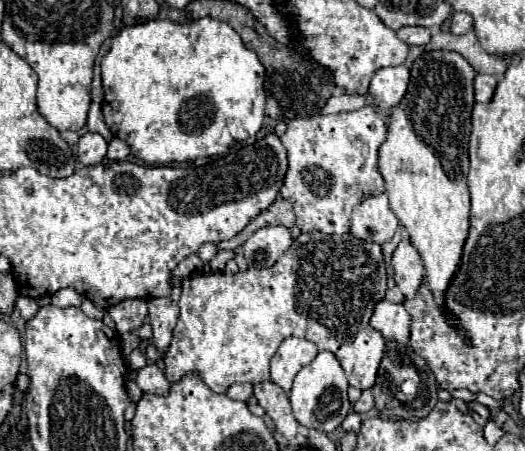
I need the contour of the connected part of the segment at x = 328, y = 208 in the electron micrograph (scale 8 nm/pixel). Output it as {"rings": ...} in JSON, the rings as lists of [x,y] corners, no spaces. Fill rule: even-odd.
{"rings":[[[371,105],[349,113],[287,121],[287,131],[281,141],[289,155],[289,169],[281,187],[281,197],[291,203],[301,233],[349,233],[353,207],[385,191],[383,177],[377,169],[377,151],[385,137],[387,123]]]}

